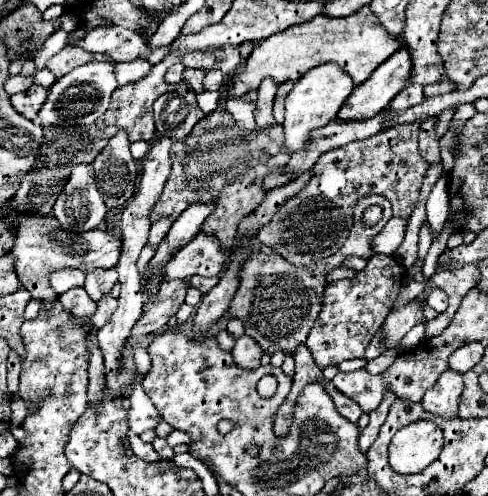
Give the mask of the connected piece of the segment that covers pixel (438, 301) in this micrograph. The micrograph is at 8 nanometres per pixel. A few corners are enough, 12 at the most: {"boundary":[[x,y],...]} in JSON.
{"boundary":[[436,288],[428,294],[426,304],[436,312],[448,308],[446,292]]}

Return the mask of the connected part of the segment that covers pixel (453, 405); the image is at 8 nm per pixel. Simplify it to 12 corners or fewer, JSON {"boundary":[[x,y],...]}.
{"boundary":[[450,368],[424,394],[424,410],[458,416],[464,380]]}

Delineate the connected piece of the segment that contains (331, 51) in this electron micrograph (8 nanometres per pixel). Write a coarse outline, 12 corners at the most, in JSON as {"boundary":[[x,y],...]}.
{"boundary":[[370,6],[260,42],[232,94],[338,64],[362,84],[396,50]]}

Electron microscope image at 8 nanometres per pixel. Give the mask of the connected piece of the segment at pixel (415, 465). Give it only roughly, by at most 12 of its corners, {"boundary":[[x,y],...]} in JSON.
{"boundary":[[430,420],[400,428],[390,466],[416,474],[442,452],[444,434]]}

